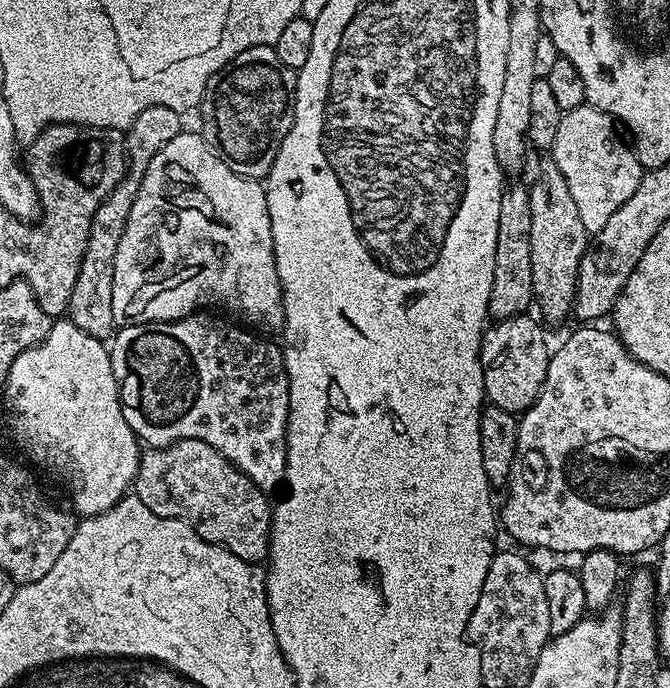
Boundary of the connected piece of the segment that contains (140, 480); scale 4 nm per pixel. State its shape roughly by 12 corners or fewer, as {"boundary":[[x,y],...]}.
{"boundary":[[206,442],[145,447],[134,495],[247,564],[269,497]]}

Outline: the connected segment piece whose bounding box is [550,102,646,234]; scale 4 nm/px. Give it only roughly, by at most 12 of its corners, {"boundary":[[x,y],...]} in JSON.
{"boundary":[[590,103],[565,111],[550,149],[594,234],[645,168]]}

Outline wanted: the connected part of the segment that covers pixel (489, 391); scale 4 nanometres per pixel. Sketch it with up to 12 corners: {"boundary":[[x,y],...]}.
{"boundary":[[493,323],[480,346],[487,403],[523,414],[546,382],[545,325]]}

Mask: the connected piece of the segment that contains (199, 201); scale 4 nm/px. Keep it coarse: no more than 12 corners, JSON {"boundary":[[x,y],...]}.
{"boundary":[[196,132],[150,158],[116,324],[284,327],[259,179]]}

